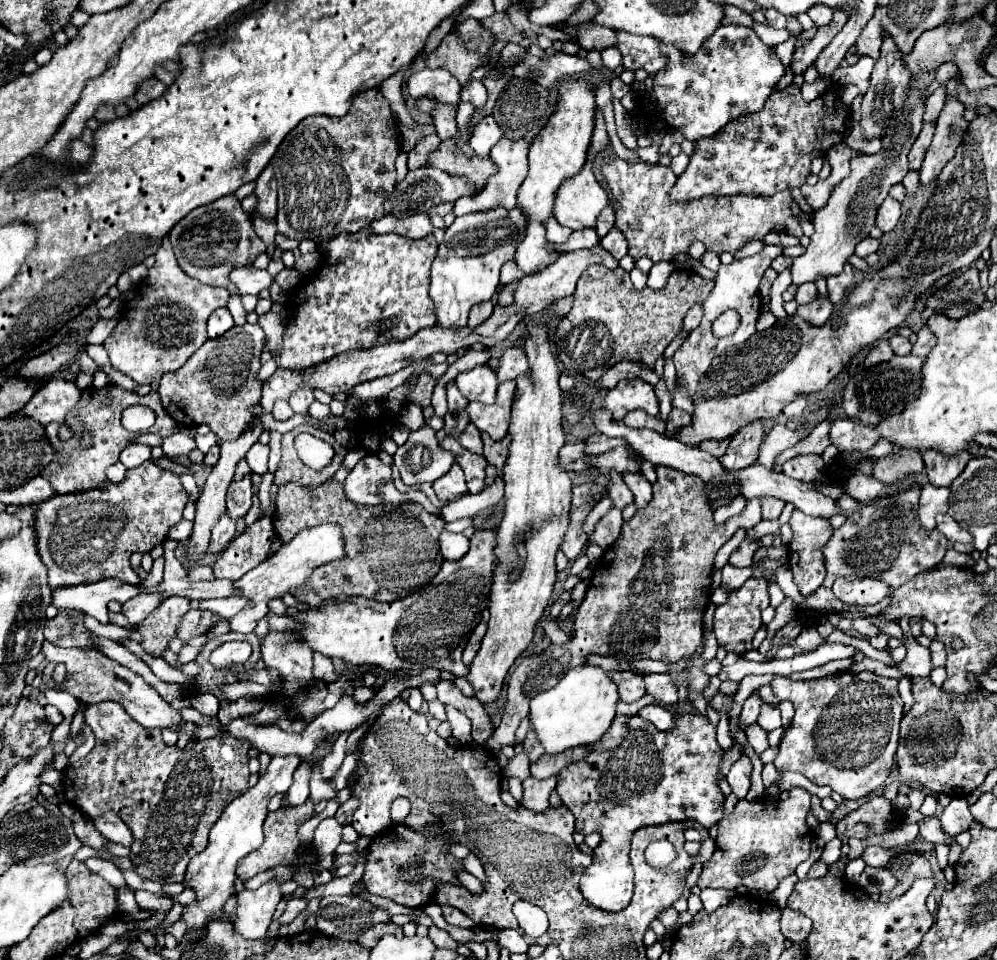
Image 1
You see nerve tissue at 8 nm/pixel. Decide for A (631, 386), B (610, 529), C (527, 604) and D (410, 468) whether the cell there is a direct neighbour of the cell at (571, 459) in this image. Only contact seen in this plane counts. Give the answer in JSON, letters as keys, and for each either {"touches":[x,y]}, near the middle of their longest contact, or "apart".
{"A":"apart","B":"apart","C":{"touches":[559,459]},"D":"apart"}

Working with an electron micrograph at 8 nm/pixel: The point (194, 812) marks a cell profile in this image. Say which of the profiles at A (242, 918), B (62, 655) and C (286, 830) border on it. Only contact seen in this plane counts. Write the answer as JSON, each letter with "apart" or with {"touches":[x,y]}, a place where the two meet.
{"A":"apart","B":{"touches":[127,712]},"C":"apart"}

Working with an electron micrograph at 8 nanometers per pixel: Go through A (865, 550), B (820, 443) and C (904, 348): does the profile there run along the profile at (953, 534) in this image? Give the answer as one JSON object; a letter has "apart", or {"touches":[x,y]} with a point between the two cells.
{"A":{"touches":[941,532]},"B":"apart","C":"apart"}

